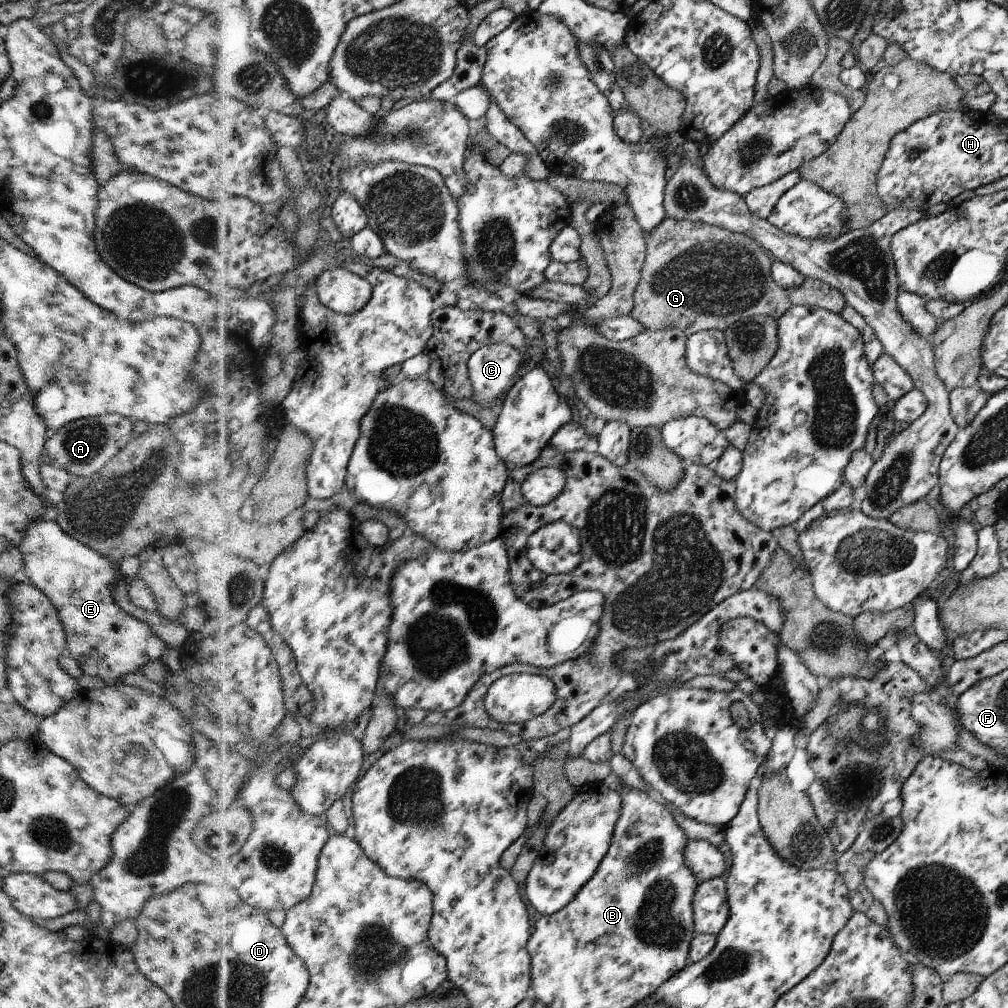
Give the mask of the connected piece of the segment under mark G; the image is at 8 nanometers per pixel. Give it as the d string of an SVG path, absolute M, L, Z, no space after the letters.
M666 217L656 229L645 234L646 256L642 276L633 294L633 307L629 314L646 329L661 331L666 328L682 329L693 335L702 331L722 331L748 317L764 315L778 320L793 307L818 307L840 314L845 308L845 295L829 283L807 278L802 288L783 289L772 275L769 252L756 239L742 232L710 223L677 220Z

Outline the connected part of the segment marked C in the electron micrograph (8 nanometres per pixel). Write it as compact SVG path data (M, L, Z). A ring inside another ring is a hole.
M492 343L478 349L469 358L469 377L474 386L472 400L483 407L498 409L500 394L508 394L513 387L523 354L504 343Z

